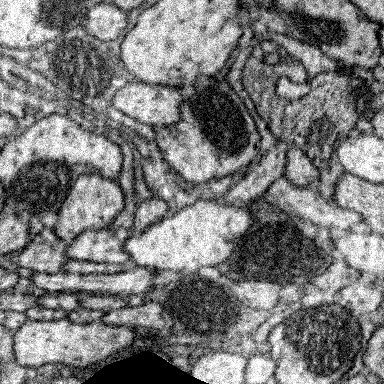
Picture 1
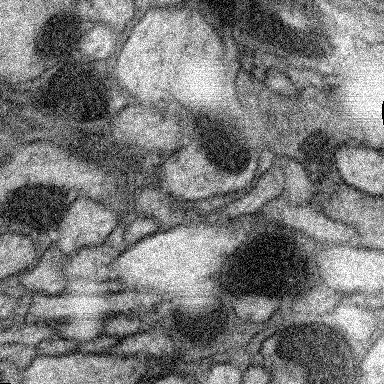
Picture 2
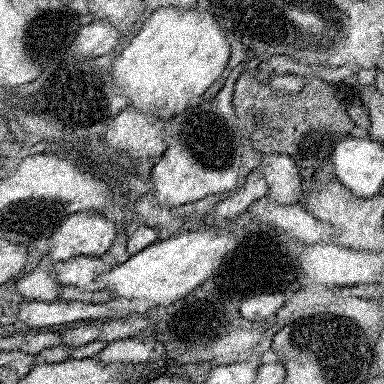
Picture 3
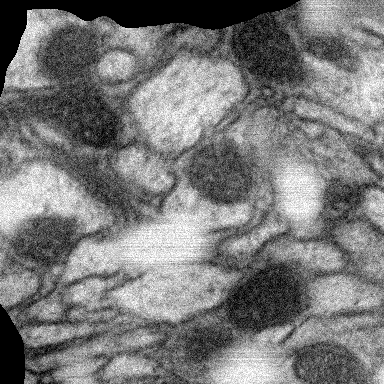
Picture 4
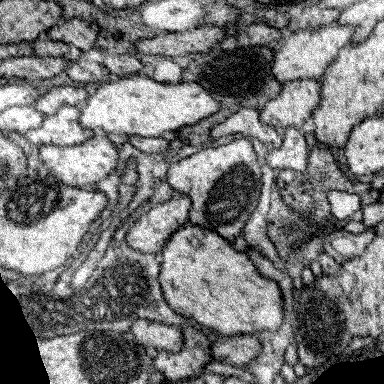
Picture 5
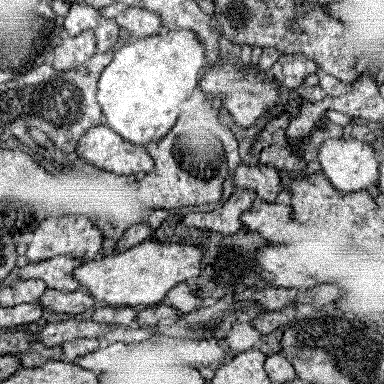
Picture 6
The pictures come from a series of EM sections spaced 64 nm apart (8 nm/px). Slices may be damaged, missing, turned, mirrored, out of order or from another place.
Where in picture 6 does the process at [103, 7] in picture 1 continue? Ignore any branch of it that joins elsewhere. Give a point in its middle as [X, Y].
[73, 53]

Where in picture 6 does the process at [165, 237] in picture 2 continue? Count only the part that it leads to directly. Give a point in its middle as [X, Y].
[142, 277]

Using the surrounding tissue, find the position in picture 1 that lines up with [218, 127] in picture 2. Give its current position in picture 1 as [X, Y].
[214, 109]

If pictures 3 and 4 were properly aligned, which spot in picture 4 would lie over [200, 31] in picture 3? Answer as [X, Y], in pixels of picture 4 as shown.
[223, 68]

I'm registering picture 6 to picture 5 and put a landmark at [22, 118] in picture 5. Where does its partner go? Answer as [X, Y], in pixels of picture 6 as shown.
[27, 291]

